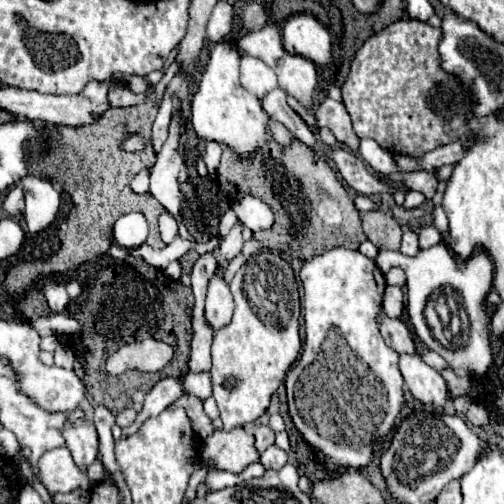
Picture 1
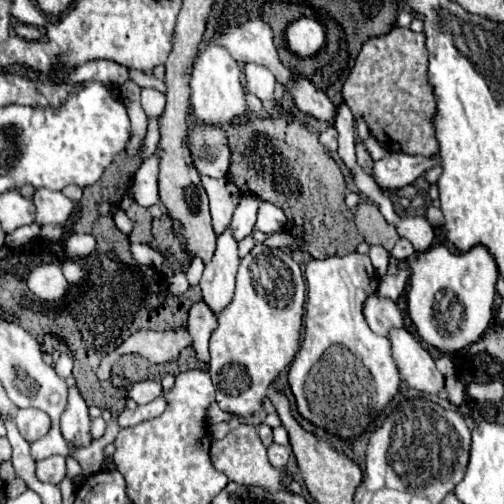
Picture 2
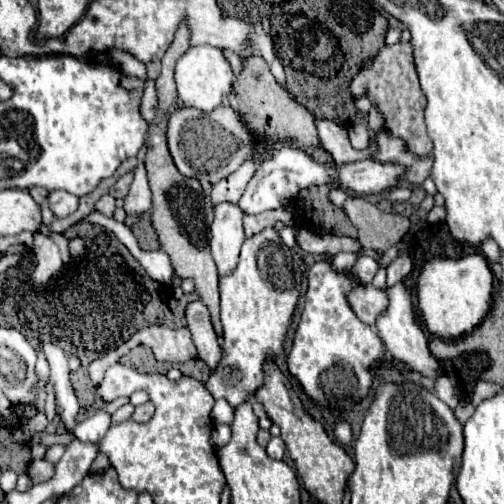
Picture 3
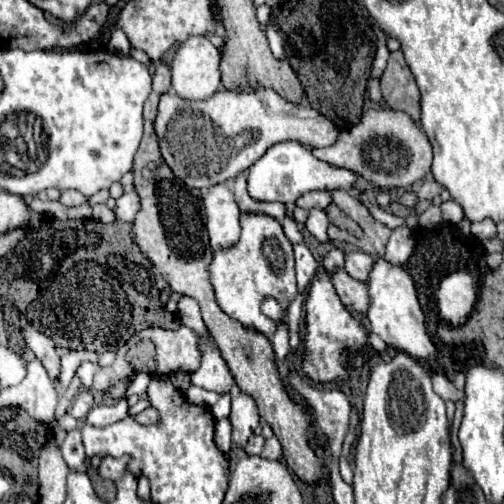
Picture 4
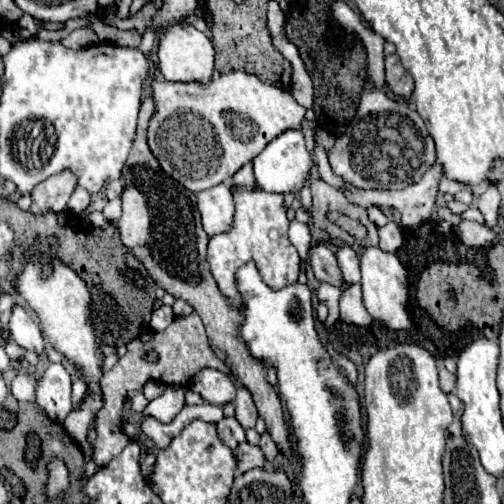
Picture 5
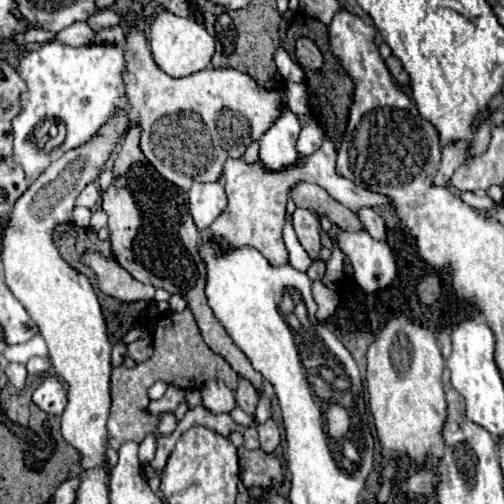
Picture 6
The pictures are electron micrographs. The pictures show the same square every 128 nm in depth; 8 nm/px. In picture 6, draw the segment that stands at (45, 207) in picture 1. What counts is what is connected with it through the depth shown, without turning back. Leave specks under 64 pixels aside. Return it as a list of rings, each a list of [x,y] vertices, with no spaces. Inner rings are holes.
[[[88,184],[82,190],[82,194],[78,196],[76,206],[84,206],[84,208],[90,208],[92,210],[96,206],[96,202],[98,202],[98,188],[96,188],[96,184]]]

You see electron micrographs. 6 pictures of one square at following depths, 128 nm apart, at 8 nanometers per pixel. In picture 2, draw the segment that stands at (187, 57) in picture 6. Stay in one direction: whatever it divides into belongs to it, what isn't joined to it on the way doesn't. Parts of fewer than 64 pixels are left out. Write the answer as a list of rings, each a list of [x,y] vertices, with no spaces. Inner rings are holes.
[[[206,46],[194,58],[190,70],[190,106],[194,116],[206,124],[234,124],[248,114],[244,92],[240,88],[240,70],[226,48]]]

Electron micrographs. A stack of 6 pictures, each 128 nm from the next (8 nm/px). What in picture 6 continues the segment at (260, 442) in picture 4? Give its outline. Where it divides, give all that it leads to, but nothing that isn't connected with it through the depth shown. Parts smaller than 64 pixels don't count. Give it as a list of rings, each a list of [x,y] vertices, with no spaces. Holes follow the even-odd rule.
[[[238,448],[240,458],[240,478],[246,488],[264,488],[264,490],[276,490],[284,482],[284,470],[282,464],[264,450],[248,450]]]

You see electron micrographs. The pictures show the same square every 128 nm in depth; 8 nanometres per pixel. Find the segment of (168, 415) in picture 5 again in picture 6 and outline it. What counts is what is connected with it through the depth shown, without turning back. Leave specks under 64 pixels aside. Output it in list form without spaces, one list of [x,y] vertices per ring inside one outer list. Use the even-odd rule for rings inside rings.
[[[164,412],[164,414],[160,416],[158,434],[162,434],[162,436],[168,436],[168,434],[172,434],[174,430],[176,430],[176,418],[174,418],[174,414],[172,414],[172,412]]]

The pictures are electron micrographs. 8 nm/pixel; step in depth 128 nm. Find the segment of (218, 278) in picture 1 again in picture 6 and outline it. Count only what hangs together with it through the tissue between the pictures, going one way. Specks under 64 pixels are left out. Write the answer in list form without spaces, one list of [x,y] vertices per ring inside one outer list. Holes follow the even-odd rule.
[[[220,182],[192,184],[188,190],[188,208],[198,230],[206,230],[226,208],[226,194]]]

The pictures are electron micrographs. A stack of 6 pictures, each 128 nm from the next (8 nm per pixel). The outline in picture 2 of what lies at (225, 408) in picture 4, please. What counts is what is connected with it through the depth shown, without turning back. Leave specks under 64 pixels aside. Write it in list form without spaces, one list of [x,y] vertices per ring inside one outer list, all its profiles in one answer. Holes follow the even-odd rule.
[[[212,402],[210,404],[210,408],[208,408],[208,422],[210,424],[218,424],[218,422],[232,422],[232,414],[230,412],[224,412],[224,410],[220,410],[220,406],[216,404],[216,402]]]

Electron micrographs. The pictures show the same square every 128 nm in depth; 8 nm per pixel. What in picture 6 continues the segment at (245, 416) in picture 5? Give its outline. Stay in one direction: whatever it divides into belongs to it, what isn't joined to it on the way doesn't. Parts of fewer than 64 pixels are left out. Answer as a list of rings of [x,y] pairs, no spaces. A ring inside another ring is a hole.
[[[240,378],[238,380],[238,390],[236,390],[236,402],[246,414],[254,414],[256,404],[258,404],[258,390],[252,386],[250,380]]]

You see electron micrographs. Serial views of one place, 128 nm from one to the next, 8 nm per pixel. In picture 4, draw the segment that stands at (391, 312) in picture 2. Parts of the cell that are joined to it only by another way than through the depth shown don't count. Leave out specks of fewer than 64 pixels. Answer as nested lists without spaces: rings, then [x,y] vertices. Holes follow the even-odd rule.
[[[336,268],[330,272],[330,280],[334,284],[334,290],[342,304],[352,312],[364,312],[368,310],[368,286],[364,282],[358,282],[346,274],[346,270]]]

